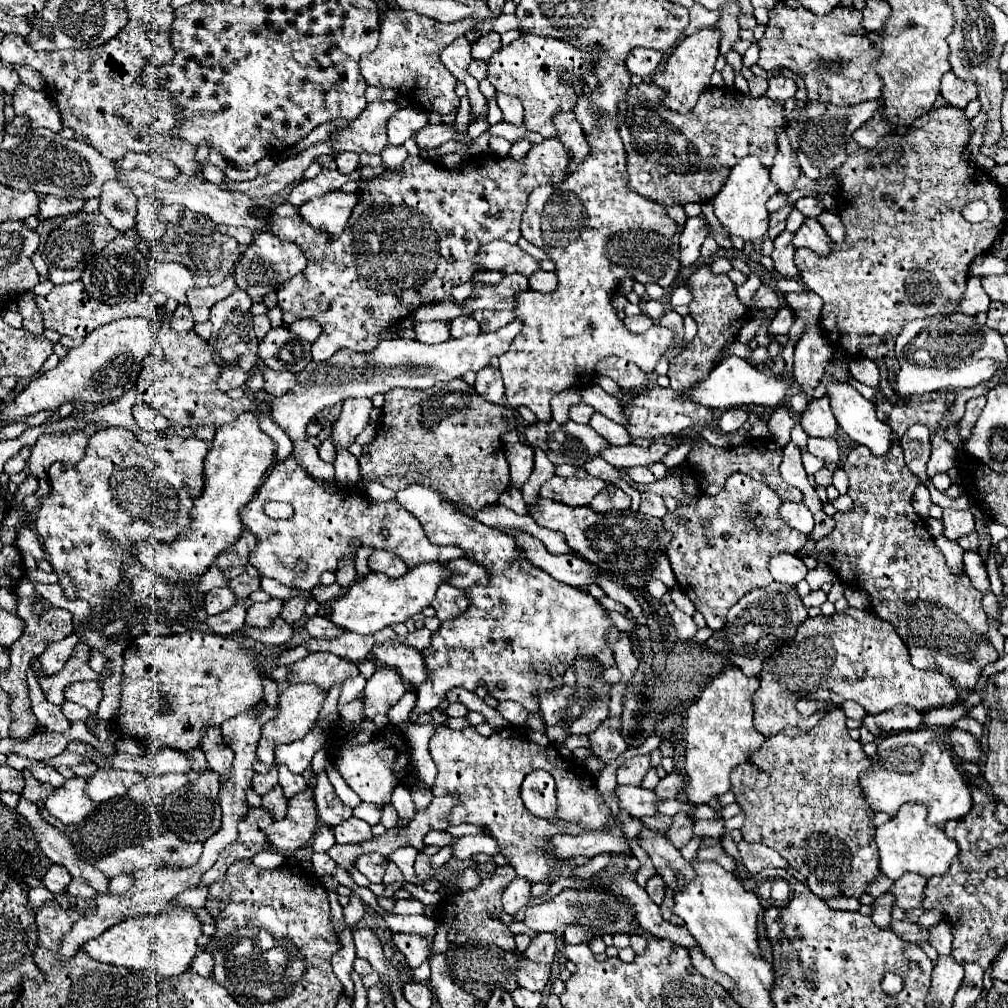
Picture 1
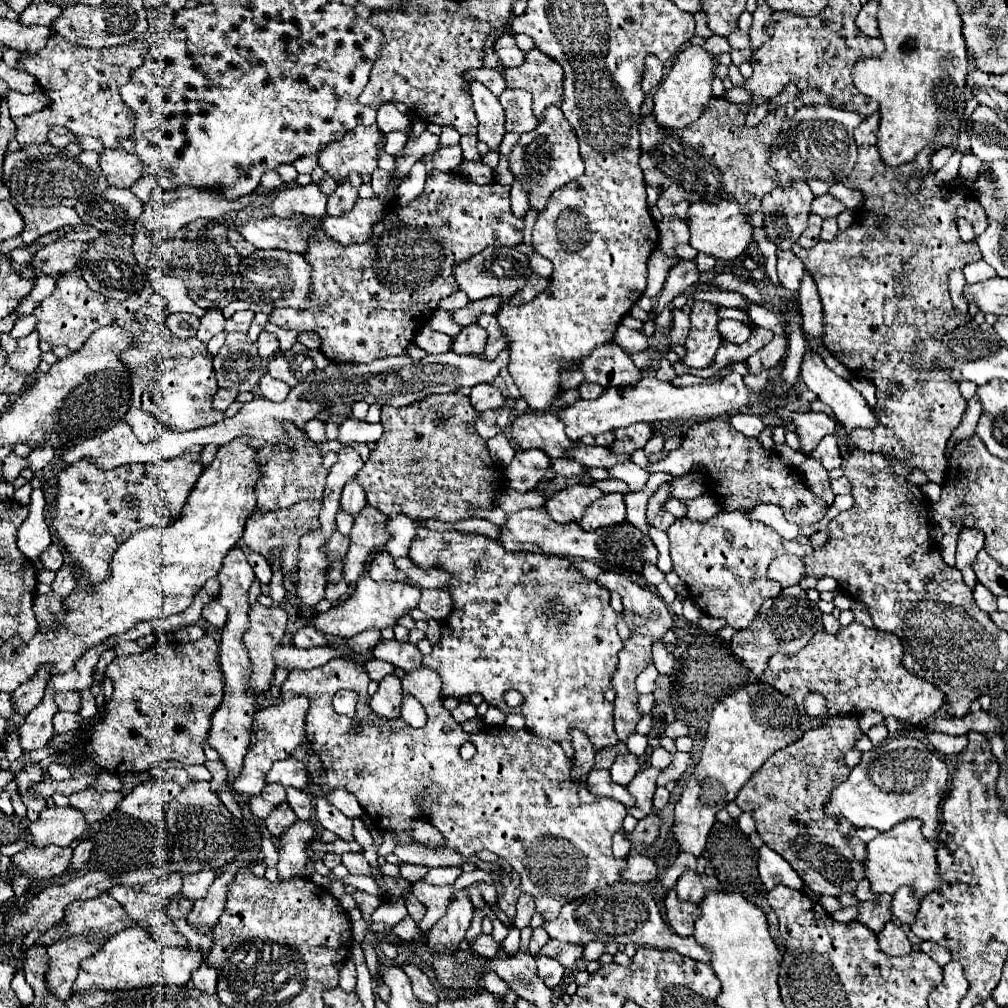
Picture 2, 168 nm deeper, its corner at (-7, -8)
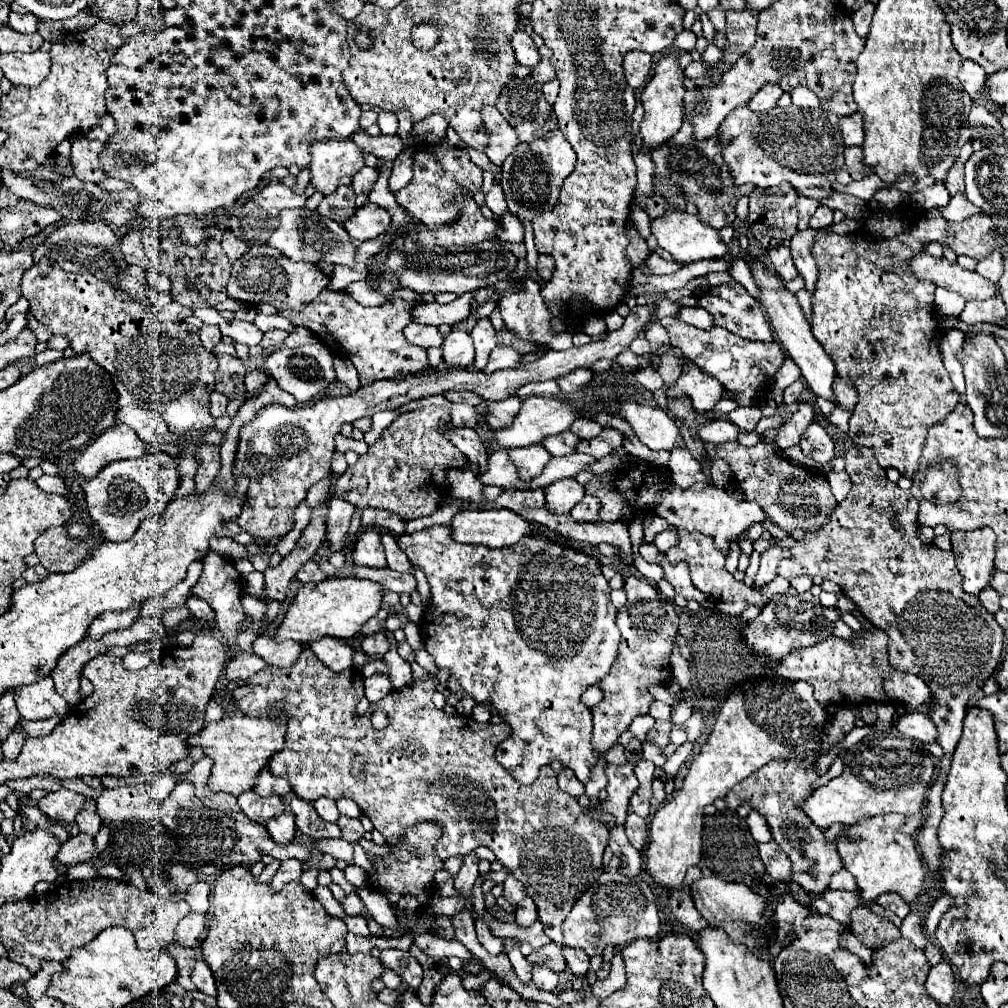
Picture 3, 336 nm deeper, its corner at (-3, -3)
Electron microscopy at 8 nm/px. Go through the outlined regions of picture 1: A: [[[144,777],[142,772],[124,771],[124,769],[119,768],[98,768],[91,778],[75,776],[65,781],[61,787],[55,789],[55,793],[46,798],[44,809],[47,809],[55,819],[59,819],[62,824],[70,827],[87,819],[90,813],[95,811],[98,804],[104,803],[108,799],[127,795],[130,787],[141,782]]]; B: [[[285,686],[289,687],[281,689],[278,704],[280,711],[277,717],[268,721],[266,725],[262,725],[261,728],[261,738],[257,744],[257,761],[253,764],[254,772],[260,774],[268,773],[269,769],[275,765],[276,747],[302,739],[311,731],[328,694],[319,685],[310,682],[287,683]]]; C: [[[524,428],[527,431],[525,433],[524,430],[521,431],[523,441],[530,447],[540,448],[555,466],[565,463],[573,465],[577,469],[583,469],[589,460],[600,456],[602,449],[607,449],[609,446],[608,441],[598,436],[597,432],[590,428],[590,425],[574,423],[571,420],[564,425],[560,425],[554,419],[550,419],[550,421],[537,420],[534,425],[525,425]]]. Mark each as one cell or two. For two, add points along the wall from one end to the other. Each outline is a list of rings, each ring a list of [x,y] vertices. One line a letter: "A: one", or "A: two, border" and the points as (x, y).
A: two, border (89, 778), (86, 781), (84, 791), (91, 799), (98, 803)
B: one
C: one

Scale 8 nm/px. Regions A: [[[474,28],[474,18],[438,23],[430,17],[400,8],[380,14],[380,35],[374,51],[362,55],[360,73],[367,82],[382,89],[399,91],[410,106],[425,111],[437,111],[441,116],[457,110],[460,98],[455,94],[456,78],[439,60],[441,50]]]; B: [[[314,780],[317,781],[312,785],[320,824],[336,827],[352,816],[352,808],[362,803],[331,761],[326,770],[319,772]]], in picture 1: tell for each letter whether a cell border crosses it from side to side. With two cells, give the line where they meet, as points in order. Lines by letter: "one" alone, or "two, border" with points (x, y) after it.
A: one
B: two, border (326, 770), (325, 774), (338, 798), (344, 804), (352, 807)

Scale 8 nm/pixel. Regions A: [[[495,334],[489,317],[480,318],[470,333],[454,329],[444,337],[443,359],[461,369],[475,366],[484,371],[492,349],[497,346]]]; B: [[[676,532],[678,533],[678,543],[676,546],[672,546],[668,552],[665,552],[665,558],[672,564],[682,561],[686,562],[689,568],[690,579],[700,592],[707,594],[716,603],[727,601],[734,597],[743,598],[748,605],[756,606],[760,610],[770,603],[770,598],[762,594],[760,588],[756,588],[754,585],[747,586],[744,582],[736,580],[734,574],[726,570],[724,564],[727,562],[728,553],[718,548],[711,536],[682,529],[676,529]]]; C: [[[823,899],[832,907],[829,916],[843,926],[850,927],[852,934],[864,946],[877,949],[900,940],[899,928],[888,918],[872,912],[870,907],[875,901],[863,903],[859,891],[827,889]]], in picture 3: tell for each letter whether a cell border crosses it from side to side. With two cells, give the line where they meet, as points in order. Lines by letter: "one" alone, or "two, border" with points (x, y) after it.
A: two, border (470, 333), (474, 348), (473, 365)
B: one
C: two, border (869, 907), (859, 905), (850, 914), (849, 926)

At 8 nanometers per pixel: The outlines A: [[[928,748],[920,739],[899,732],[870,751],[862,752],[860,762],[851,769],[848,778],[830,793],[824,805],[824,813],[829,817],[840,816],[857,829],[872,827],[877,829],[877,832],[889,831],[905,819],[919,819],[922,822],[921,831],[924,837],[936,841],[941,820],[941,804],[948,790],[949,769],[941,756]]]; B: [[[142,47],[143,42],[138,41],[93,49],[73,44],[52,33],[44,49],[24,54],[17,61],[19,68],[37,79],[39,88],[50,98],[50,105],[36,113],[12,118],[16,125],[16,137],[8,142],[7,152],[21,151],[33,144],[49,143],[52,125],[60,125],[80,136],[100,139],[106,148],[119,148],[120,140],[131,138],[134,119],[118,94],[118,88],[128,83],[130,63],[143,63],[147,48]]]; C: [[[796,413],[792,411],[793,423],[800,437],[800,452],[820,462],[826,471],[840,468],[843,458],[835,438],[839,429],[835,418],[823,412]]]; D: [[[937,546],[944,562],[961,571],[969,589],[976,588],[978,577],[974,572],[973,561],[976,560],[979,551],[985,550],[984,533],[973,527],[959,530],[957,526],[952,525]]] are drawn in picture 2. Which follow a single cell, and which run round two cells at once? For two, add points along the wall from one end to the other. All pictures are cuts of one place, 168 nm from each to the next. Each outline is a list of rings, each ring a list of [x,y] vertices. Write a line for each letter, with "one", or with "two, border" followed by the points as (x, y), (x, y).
A: one
B: one
C: two, border (835, 434), (827, 434), (808, 455)
D: two, border (960, 530), (956, 540), (955, 565)

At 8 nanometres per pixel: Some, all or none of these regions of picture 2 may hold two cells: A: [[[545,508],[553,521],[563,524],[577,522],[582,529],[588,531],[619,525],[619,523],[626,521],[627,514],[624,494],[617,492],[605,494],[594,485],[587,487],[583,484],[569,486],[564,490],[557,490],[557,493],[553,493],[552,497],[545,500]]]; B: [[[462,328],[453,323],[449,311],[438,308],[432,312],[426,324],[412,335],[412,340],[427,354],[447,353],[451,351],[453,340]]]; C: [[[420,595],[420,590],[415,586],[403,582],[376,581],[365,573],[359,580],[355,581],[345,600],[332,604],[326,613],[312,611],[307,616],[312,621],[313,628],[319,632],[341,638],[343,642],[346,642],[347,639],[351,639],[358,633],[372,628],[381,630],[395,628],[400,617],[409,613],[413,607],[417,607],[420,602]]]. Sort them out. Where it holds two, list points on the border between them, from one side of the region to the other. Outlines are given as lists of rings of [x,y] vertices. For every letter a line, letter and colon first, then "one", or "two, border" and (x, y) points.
A: two, border (604, 494), (595, 500), (577, 521)
B: two, border (426, 322), (431, 328), (443, 332), (453, 339)
C: one

